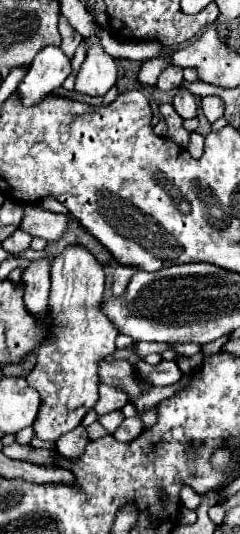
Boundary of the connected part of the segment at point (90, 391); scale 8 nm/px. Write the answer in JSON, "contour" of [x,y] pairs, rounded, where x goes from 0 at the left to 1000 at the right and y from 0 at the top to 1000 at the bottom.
{"contour":[[[283,461],[217,491],[208,543],[208,622],[158,652],[158,678],[117,700],[117,719],[158,730],[175,757],[142,790],[142,813],[167,824],[233,828],[283,805],[308,805],[350,775],[408,753],[408,674],[483,655],[483,614],[408,577],[433,554],[433,502],[333,461]]]}

